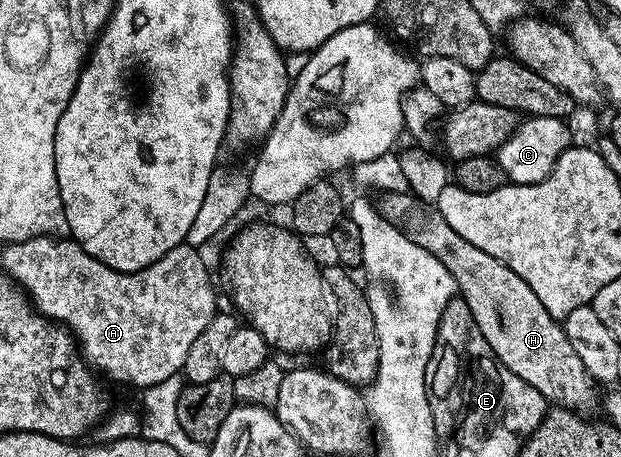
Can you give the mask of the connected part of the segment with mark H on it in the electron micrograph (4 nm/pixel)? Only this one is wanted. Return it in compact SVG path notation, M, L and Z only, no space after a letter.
M404 191L384 192L377 201L377 208L380 215L387 220L398 231L427 253L443 262L444 268L453 276L456 281L458 294L471 311L479 331L483 334L483 339L487 345L491 346L491 351L495 353L497 362L515 373L520 380L527 382L532 388L538 389L541 396L548 402L555 405L562 405L578 413L591 413L596 405L599 405L599 395L595 391L596 386L591 378L583 361L571 346L571 341L566 337L564 326L551 317L542 301L536 296L527 281L519 273L515 273L507 265L503 265L497 257L492 257L483 249L478 249L469 241L459 236L451 225L447 224L447 219L434 204L426 203L414 194Z

